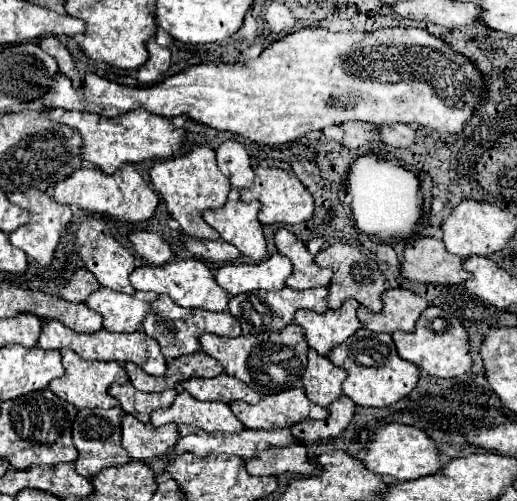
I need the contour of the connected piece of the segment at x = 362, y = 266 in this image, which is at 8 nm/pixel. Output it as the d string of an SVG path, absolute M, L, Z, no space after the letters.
M334 244L334 246L330 246L330 248L316 254L316 264L334 270L332 284L328 286L328 290L330 290L328 306L330 308L340 308L346 298L356 298L362 306L366 306L366 308L370 308L374 312L382 310L380 296L386 290L386 280L384 280L384 276L380 272L378 264L372 258L368 258L366 254L362 254L358 248L354 248L350 244Z

